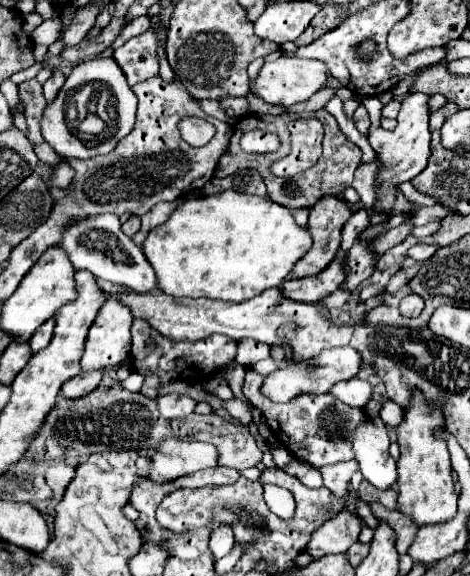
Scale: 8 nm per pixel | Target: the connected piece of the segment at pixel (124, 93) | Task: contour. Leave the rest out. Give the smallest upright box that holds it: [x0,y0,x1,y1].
[40,58,138,158]

